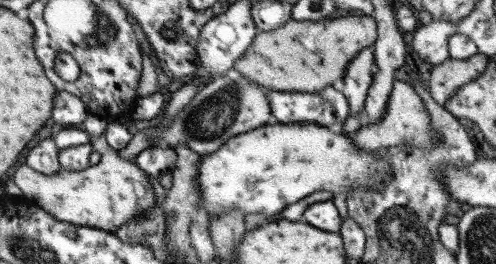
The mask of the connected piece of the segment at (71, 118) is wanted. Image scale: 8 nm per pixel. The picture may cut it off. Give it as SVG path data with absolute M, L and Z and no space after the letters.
M64 90L56 92L52 101L52 120L56 128L76 127L86 118L86 105L77 96Z

